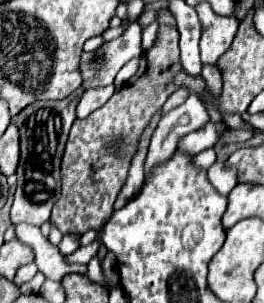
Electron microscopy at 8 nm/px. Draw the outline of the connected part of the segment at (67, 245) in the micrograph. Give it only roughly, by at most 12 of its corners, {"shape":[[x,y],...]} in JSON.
{"shape":[[63,234],[59,242],[61,254],[79,248],[79,234]]}

